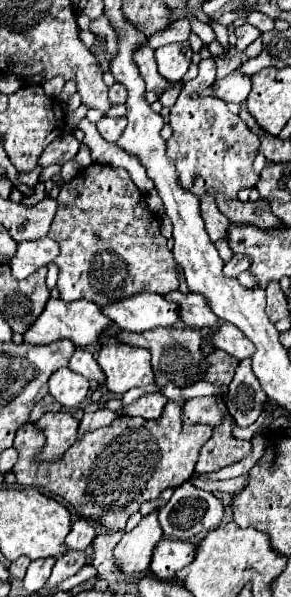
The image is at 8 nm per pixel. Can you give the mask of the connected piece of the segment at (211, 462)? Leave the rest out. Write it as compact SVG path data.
M226 413L224 423L212 429L212 439L200 451L200 459L196 463L196 473L210 473L232 463L242 461L252 453L252 441L242 441L234 437L234 417Z

